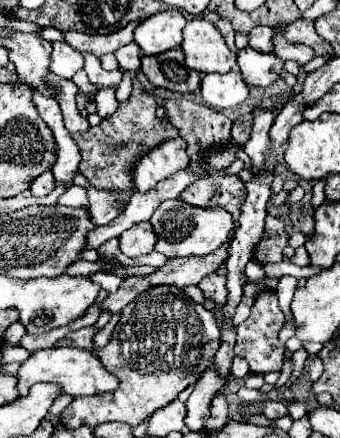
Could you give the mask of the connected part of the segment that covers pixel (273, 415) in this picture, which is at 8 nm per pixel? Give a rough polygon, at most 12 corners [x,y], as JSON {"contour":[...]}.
{"contour":[[267,399],[263,415],[267,419],[279,419],[287,415],[283,401]]}

